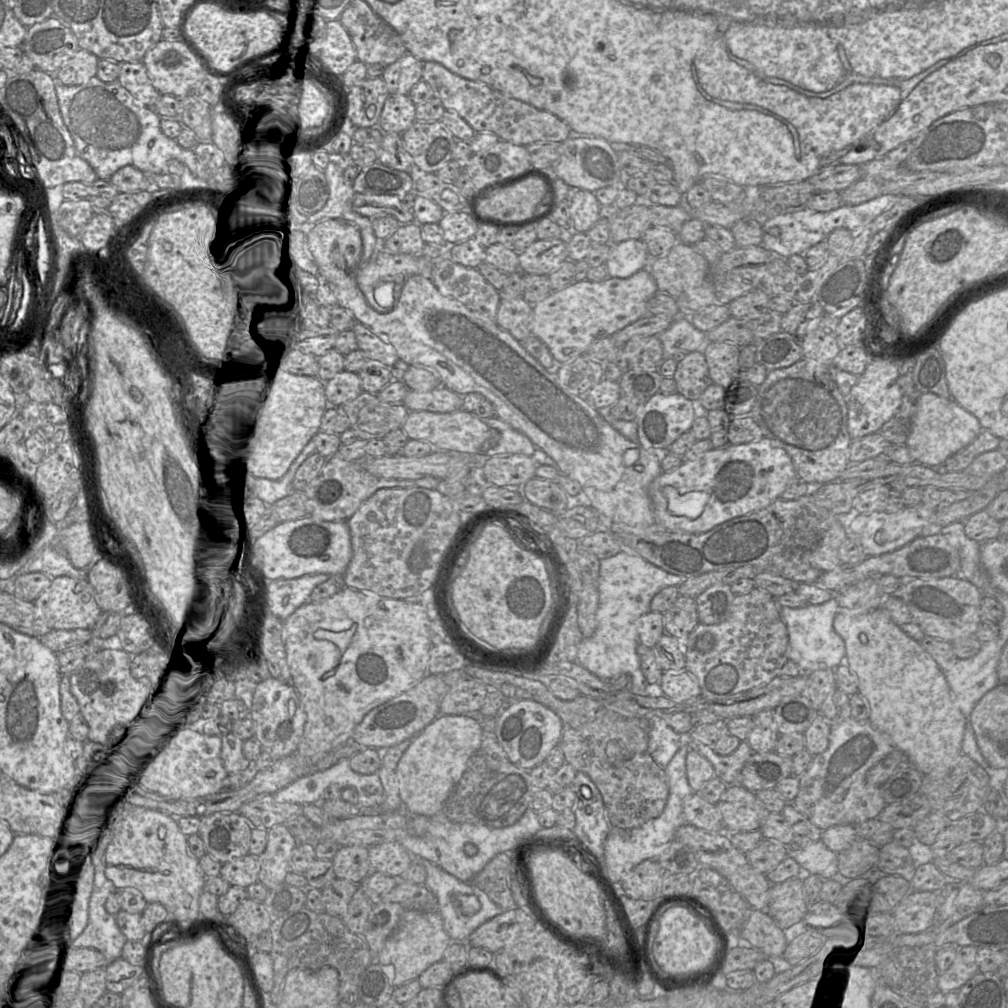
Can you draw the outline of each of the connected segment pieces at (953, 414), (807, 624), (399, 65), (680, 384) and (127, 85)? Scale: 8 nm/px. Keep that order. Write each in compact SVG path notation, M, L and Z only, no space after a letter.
M926 393L916 402L905 445L915 463L941 469L950 456L969 445L981 431L983 428L979 420L952 398L946 399L933 393Z
M834 597L820 605L808 604L797 609L780 608L781 617L787 627L789 637L787 656L789 660L799 666L801 673L810 673L822 668L834 670L840 664L845 663L845 642L833 628L833 621L839 612L838 609L839 603Z
M406 53L384 68L382 79L389 94L408 95L411 88L422 80L423 62Z
M694 351L684 355L678 361L672 379L676 383L676 393L696 402L711 384L703 352Z
M142 61L121 63L117 81L147 108L154 108L161 96L152 84Z

